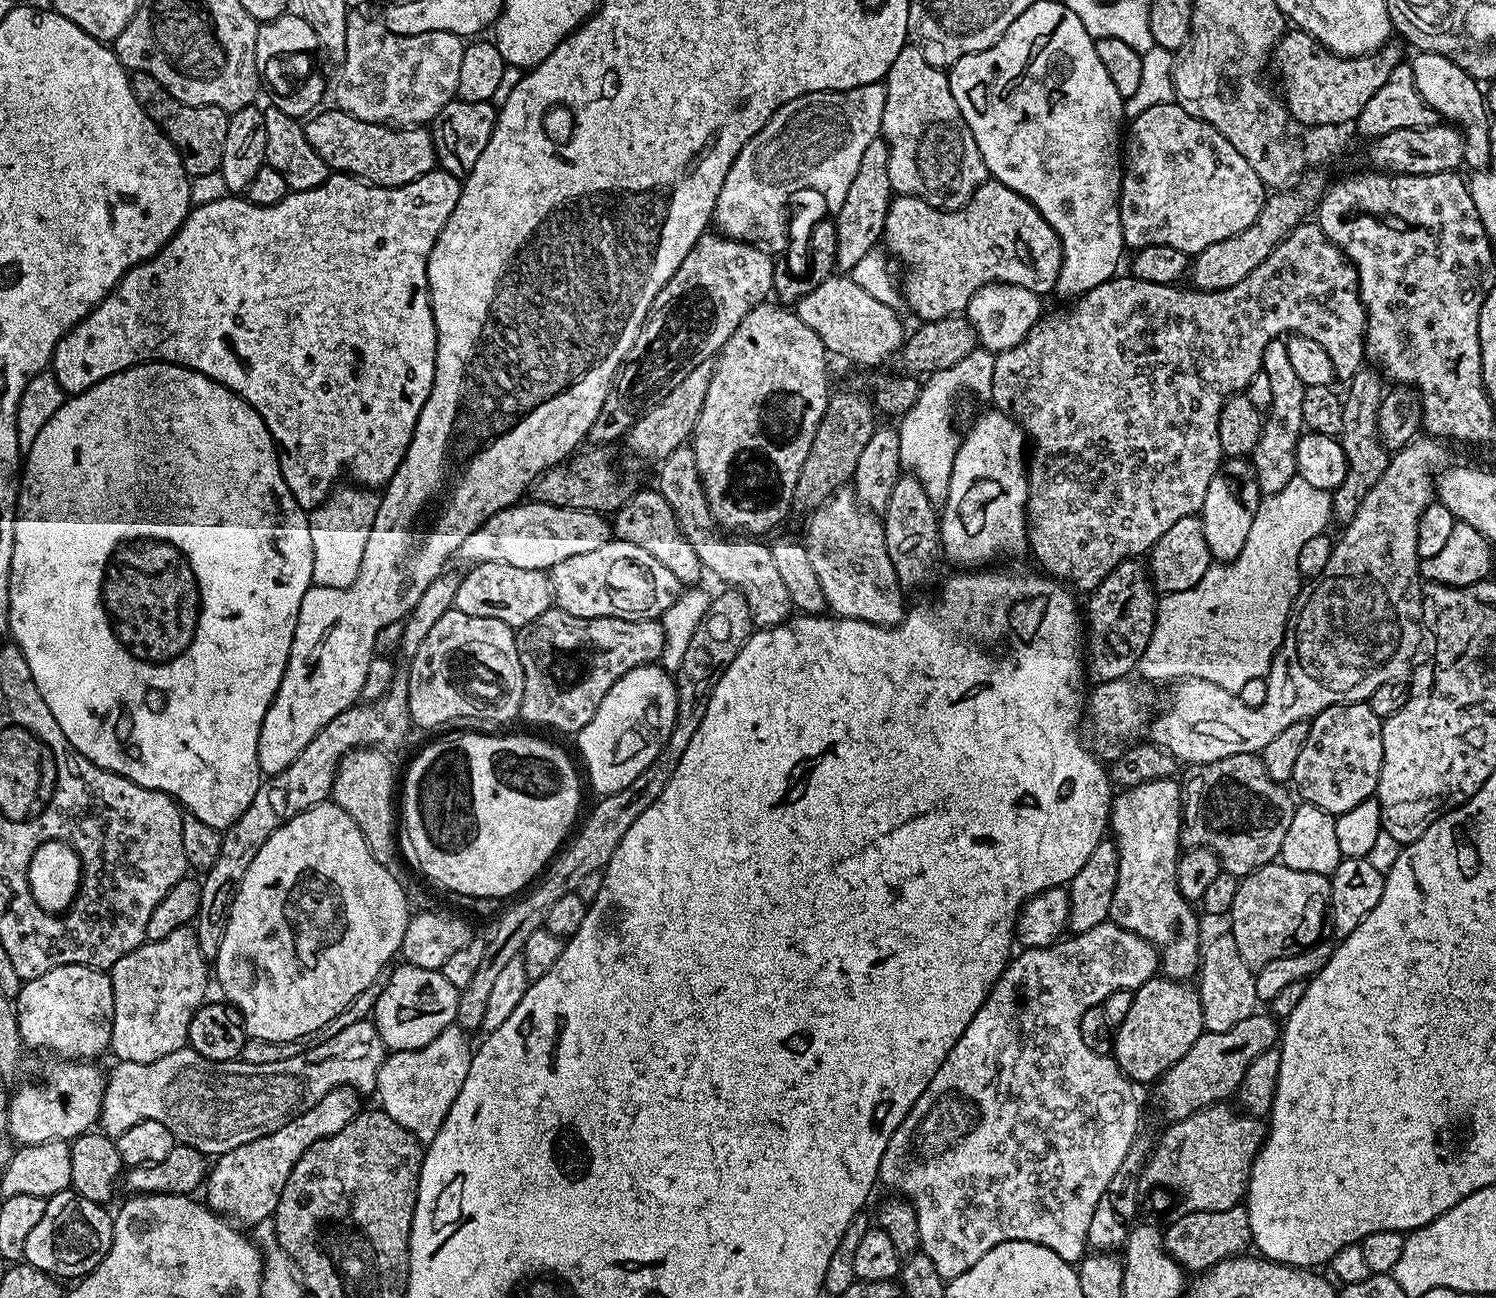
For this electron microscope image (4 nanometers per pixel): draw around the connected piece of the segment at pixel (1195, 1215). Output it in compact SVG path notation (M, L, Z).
M1237 1206L1230 1210L1202 1210L1186 1212L1171 1221L1172 1225L1162 1232L1164 1249L1181 1268L1199 1274L1218 1262L1233 1259L1252 1244L1252 1231L1247 1207Z

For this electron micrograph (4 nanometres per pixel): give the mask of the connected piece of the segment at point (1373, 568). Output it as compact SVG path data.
M1431 437L1412 440L1393 453L1388 466L1374 482L1370 494L1362 498L1354 518L1332 545L1326 570L1315 577L1309 586L1301 587L1300 595L1288 615L1284 642L1268 667L1268 693L1262 706L1251 708L1240 701L1235 692L1222 690L1214 682L1185 678L1175 685L1168 709L1156 720L1157 748L1163 748L1177 761L1191 766L1209 764L1234 754L1263 753L1266 742L1282 734L1286 726L1299 720L1311 721L1320 712L1335 704L1367 701L1378 686L1400 682L1408 672L1408 663L1420 644L1422 636L1422 577L1417 554L1417 528L1421 514L1434 496L1430 466L1442 456L1441 445Z

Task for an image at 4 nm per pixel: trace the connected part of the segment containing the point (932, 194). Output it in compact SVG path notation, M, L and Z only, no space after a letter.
M905 46L894 58L894 66L890 66L886 83L886 102L880 130L882 139L890 150L890 182L893 193L901 196L917 196L930 206L939 208L941 212L957 212L970 202L978 186L989 179L990 173L982 154L978 150L978 142L974 142L974 134L970 126L962 118L962 110L958 110L958 102L954 102L954 94L950 94L950 82L947 71L935 68L914 46Z

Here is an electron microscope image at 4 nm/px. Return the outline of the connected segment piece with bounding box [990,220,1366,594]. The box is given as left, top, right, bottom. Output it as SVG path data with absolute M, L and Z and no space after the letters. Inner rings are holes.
M1311 220L1302 222L1299 227L1295 228L1287 238L1278 245L1274 251L1271 252L1269 258L1266 258L1265 262L1259 264L1251 271L1250 275L1242 279L1234 286L1224 288L1220 292L1202 292L1199 290L1191 290L1187 292L1183 286L1173 286L1170 284L1156 285L1154 282L1142 281L1133 278L1131 275L1125 274L1124 277L1121 275L1119 278L1113 278L1107 280L1102 286L1098 286L1094 290L1084 293L1083 296L1075 297L1071 301L1072 308L1068 308L1065 312L1052 312L1049 314L1041 315L1040 319L1036 321L1034 327L1027 340L1023 340L1020 345L1016 348L1010 348L1006 352L999 353L996 356L994 362L994 382L992 383L992 395L990 397L991 403L999 411L1006 413L1007 416L1011 416L1021 428L1024 429L1025 433L1036 443L1036 449L1031 449L1030 452L1030 463L1027 465L1028 469L1028 507L1026 509L1026 540L1030 545L1032 544L1032 552L1036 555L1036 560L1045 568L1049 577L1055 578L1057 581L1063 582L1065 585L1073 584L1078 591L1084 592L1083 594L1092 593L1100 583L1106 579L1111 572L1120 565L1124 560L1130 560L1133 558L1140 558L1151 549L1153 544L1158 542L1158 538L1162 538L1162 534L1166 534L1166 530L1170 530L1170 526L1174 526L1174 522L1178 522L1182 518L1187 516L1195 516L1201 511L1206 502L1206 490L1210 490L1210 482L1220 471L1222 463L1222 453L1220 450L1220 443L1218 442L1218 418L1220 412L1224 408L1224 401L1226 396L1231 394L1240 394L1247 389L1249 382L1254 378L1254 374L1258 374L1262 371L1262 365L1264 363L1264 351L1270 341L1277 339L1281 334L1295 334L1302 337L1310 338L1311 341L1316 341L1322 350L1326 350L1326 354L1330 354L1332 359L1332 375L1337 381L1347 382L1351 380L1352 376L1361 371L1362 365L1365 363L1366 353L1364 350L1364 326L1366 323L1366 317L1364 315L1364 304L1360 300L1360 284L1356 281L1356 269L1352 267L1348 262L1347 256L1336 247L1334 242L1330 242L1330 238L1326 238L1326 234L1321 230L1319 223Z

